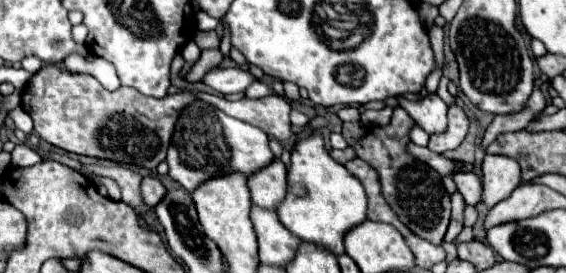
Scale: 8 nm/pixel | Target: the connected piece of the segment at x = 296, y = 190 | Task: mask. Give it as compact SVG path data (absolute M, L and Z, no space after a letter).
M308 136L292 150L292 166L288 170L288 194L278 206L280 222L302 242L344 254L344 236L350 228L368 220L368 200L358 178L334 162L324 148L322 136Z

